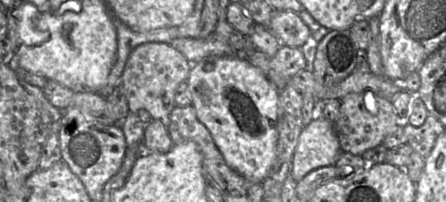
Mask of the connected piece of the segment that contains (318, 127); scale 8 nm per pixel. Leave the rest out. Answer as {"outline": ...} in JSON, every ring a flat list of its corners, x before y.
{"outline":[[324,116,313,119,301,131,290,173,298,182,312,170,334,165,341,152,334,123]]}

